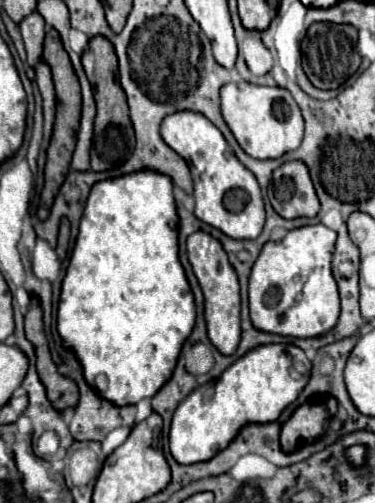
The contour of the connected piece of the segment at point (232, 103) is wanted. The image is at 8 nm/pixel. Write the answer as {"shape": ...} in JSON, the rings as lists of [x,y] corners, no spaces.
{"shape":[[[227,83],[221,89],[221,113],[241,149],[253,159],[279,159],[301,145],[303,117],[289,91],[253,83]]]}

